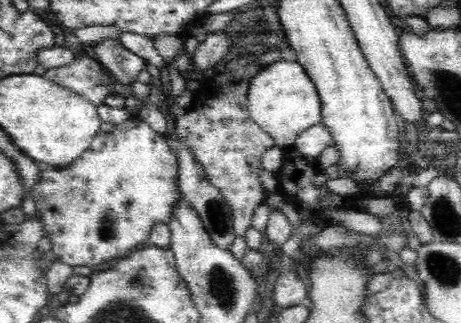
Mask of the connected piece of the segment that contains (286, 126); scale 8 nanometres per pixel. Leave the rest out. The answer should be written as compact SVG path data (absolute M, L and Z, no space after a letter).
M281 59L265 66L265 69L261 69L248 85L247 109L254 123L268 133L284 152L294 149L297 136L301 132L322 123L321 98L318 97L317 88L314 87L314 83L306 76L306 71L296 61Z

